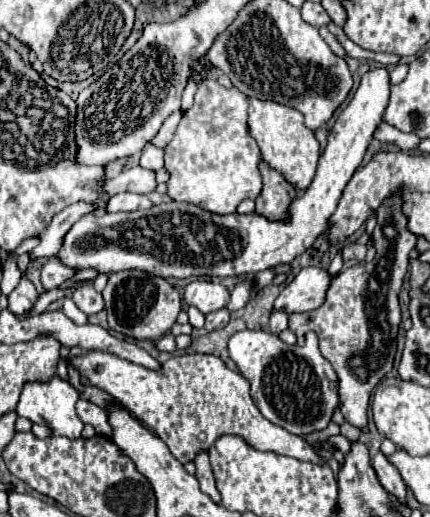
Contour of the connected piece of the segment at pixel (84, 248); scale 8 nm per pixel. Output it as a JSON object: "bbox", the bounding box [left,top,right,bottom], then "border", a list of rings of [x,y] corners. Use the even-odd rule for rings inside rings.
{"bbox":[57,68,391,278],"border":[[[373,68],[369,70],[363,78],[361,84],[349,102],[349,106],[337,116],[329,142],[325,152],[319,158],[317,174],[309,188],[299,194],[287,210],[287,220],[269,220],[257,212],[253,214],[227,214],[227,216],[217,216],[209,214],[189,202],[169,202],[169,204],[159,204],[149,210],[135,210],[135,212],[117,212],[117,214],[85,214],[65,236],[61,252],[57,254],[59,260],[75,270],[79,268],[93,268],[103,274],[113,274],[121,270],[143,270],[153,276],[161,278],[191,278],[191,276],[253,276],[261,270],[279,266],[279,264],[289,264],[293,258],[303,254],[307,248],[313,246],[313,242],[329,228],[329,218],[333,216],[333,210],[337,208],[337,202],[351,180],[353,172],[361,164],[367,146],[373,140],[375,128],[383,122],[385,106],[389,104],[389,90],[391,90],[391,80],[389,80],[389,70],[387,68]],[[191,226],[199,228],[199,238],[191,230]]]}

